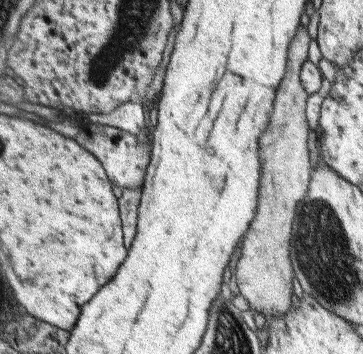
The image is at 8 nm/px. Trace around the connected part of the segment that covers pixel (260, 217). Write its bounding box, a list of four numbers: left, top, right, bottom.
[235,26,310,319]

